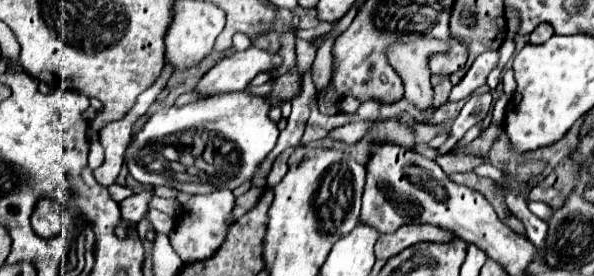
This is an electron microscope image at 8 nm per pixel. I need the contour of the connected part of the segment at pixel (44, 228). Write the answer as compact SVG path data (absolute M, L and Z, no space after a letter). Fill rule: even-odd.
M42 200L36 206L36 212L32 214L32 228L44 236L44 238L52 238L56 234L60 234L62 230L62 210L56 202L52 200Z

